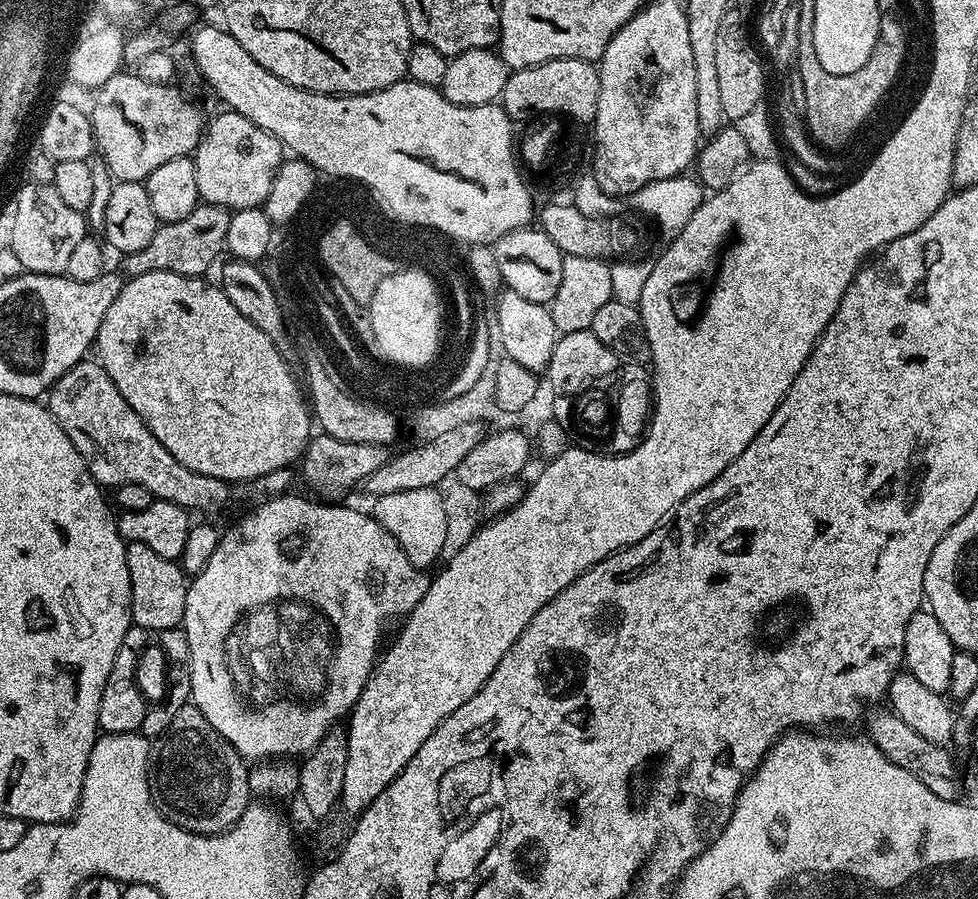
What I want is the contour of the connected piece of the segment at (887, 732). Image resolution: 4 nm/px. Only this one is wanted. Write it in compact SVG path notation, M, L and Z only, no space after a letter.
M885 710L870 716L867 717L867 720L869 719L867 739L871 740L874 746L878 746L878 750L882 750L882 754L886 754L890 762L914 774L914 778L918 778L918 782L922 782L922 786L926 786L930 794L938 794L938 798L947 800L956 800L959 797L960 776L956 773L956 766L945 745L926 742L922 734L917 734L912 727L906 726L906 722L902 722L902 718L898 718L898 714L894 711Z

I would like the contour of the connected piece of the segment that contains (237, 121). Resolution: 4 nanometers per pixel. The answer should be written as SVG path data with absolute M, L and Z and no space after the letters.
M223 111L207 121L194 153L198 194L203 203L216 204L219 208L261 207L270 194L270 186L274 186L274 174L282 163L281 142L254 121L242 118L242 114Z

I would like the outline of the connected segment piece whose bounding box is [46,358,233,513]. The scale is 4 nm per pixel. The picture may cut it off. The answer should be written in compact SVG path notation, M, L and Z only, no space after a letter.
M85 358L66 370L47 393L46 407L87 460L97 484L112 490L121 484L146 486L157 501L174 502L193 513L220 508L231 502L233 485L227 480L186 470L186 466L150 434L146 422L134 414L130 402L118 394L118 386L110 382L110 374L106 374L95 359Z

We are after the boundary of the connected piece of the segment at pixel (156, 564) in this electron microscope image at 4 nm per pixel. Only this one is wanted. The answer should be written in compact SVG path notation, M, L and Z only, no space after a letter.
M134 542L126 547L126 566L130 570L133 625L145 628L149 634L181 627L190 580L179 563L162 558L162 554L154 554L154 550L150 550L150 546L142 546L142 542Z

